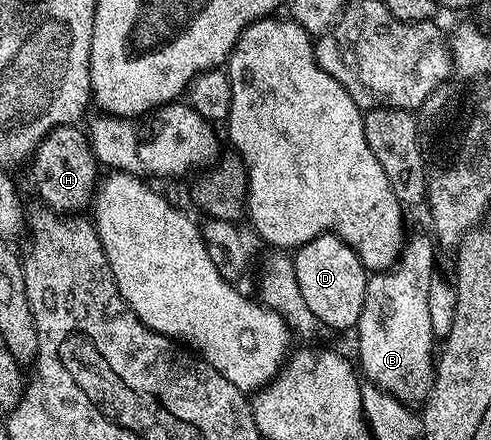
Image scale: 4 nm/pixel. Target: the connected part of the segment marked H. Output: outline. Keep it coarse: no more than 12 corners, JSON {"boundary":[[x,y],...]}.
{"boundary":[[62,124],[35,147],[42,203],[79,214],[101,168],[86,131]]}

